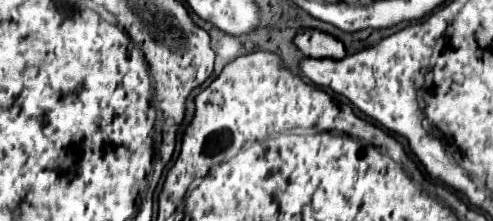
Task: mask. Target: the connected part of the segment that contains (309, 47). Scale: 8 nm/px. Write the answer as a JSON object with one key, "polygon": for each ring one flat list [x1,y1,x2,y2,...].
{"polygon":[[308,28,308,30,298,30,294,36,294,44,298,50,302,50,304,56,310,58,344,58,344,44,336,38,332,38,326,32]]}

